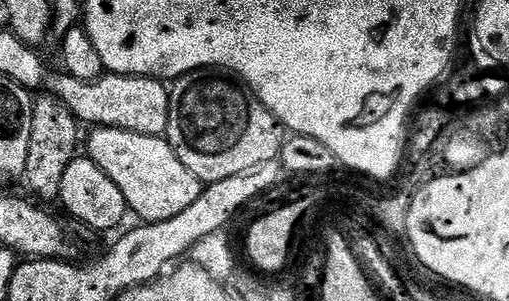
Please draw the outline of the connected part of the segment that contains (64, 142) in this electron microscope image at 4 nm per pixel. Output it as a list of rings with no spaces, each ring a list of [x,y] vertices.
[[[41,95],[34,100],[31,111],[31,143],[27,143],[27,163],[23,182],[25,181],[26,187],[34,193],[32,196],[38,202],[56,202],[60,198],[63,175],[79,153],[77,128],[79,128],[77,118],[58,97]]]

